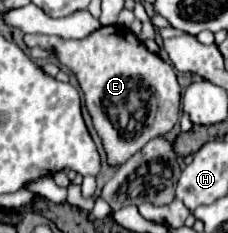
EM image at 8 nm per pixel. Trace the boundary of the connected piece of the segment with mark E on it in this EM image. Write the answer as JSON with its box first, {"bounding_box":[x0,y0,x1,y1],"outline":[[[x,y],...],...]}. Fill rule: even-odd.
{"bounding_box":[24,26,180,166],"outline":[[[102,26],[82,40],[26,34],[24,42],[30,48],[42,46],[58,52],[58,60],[76,74],[110,166],[128,162],[128,158],[142,150],[152,138],[170,132],[178,122],[180,84],[174,66],[148,52],[128,28]]]}

